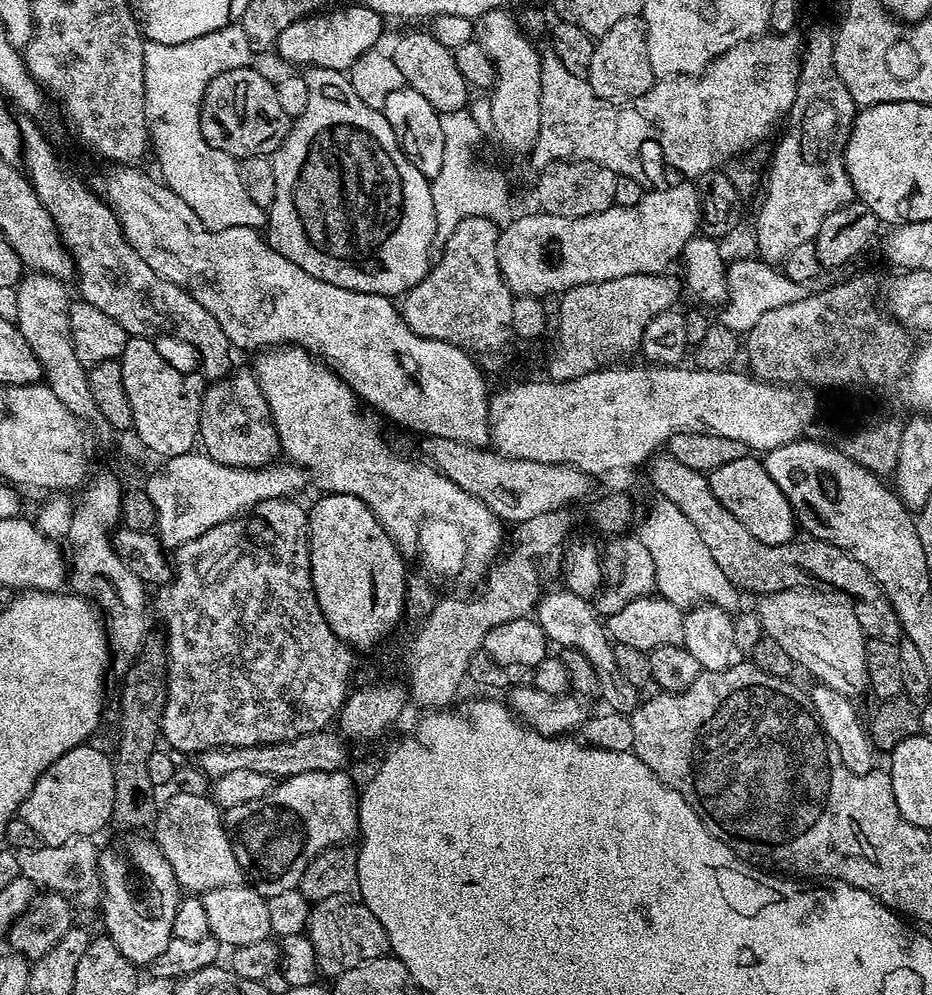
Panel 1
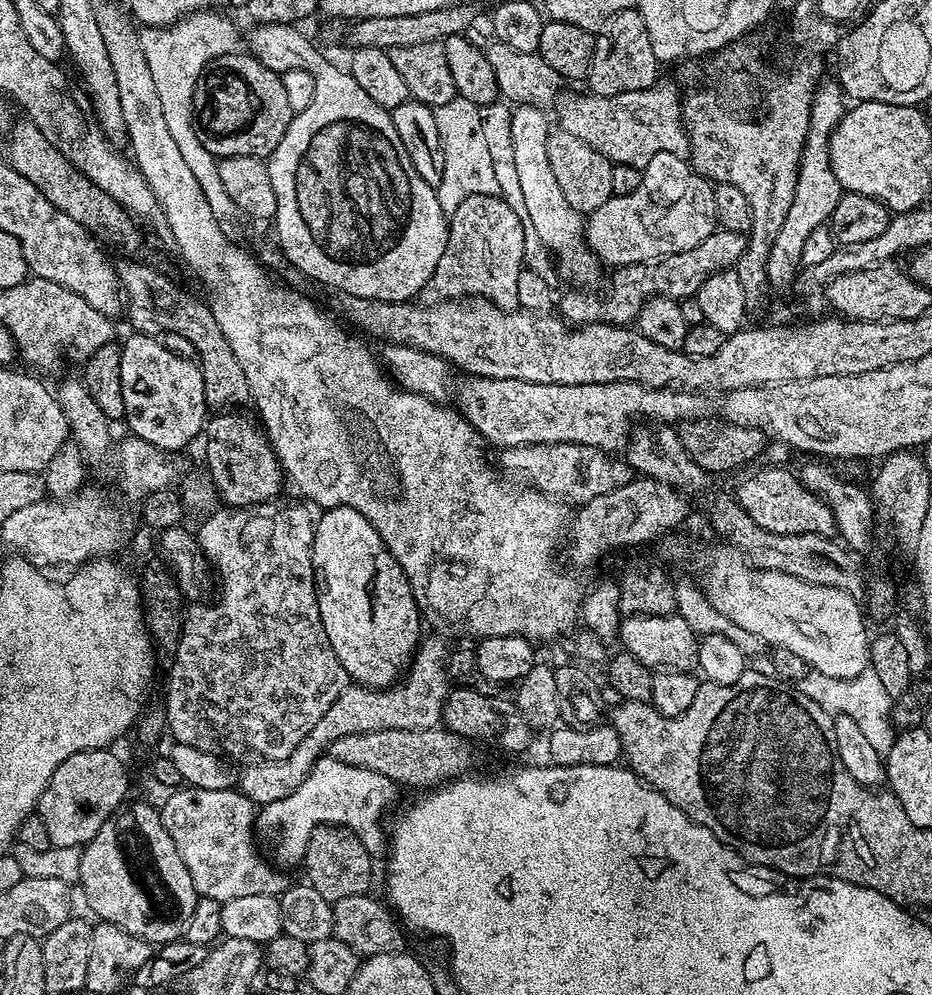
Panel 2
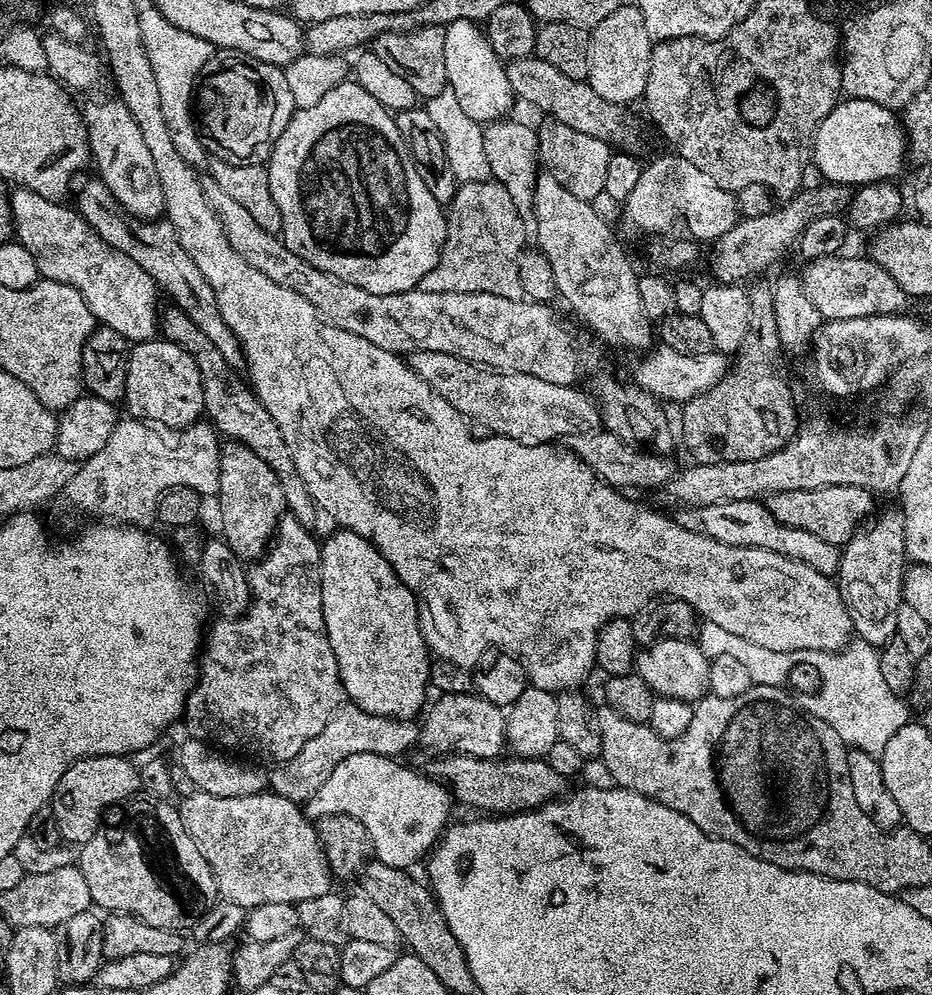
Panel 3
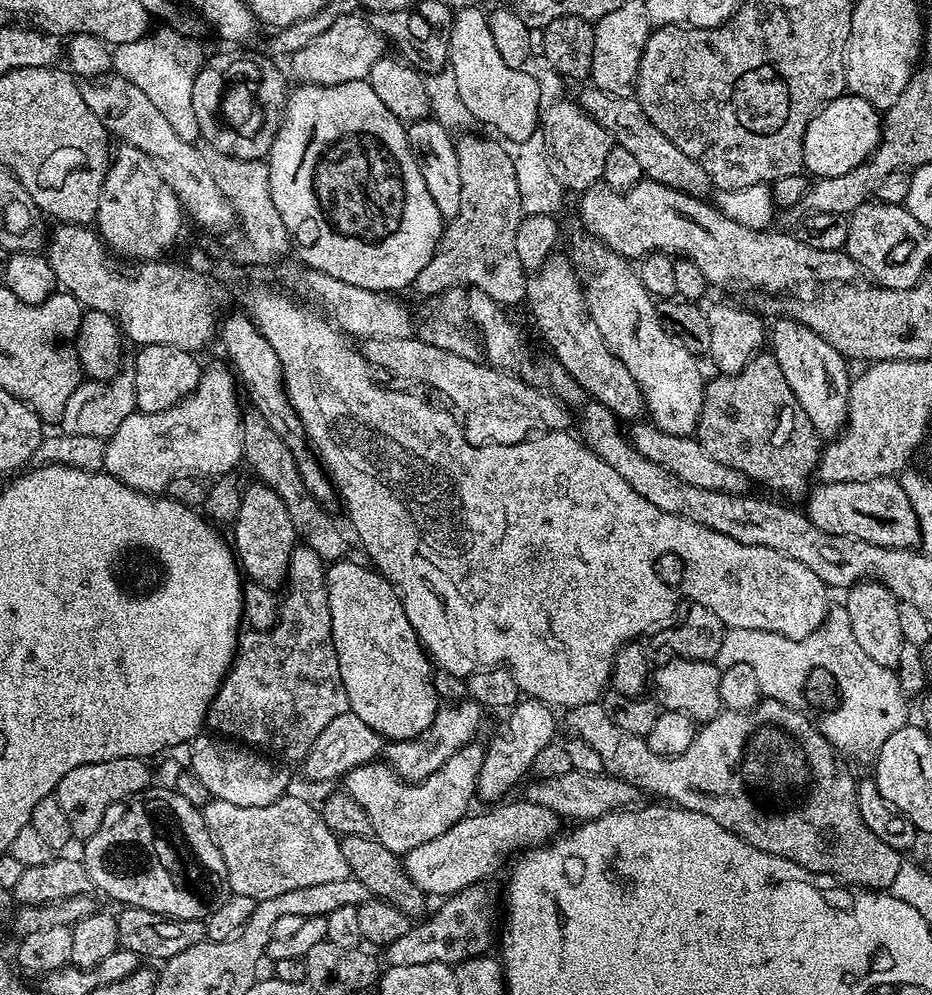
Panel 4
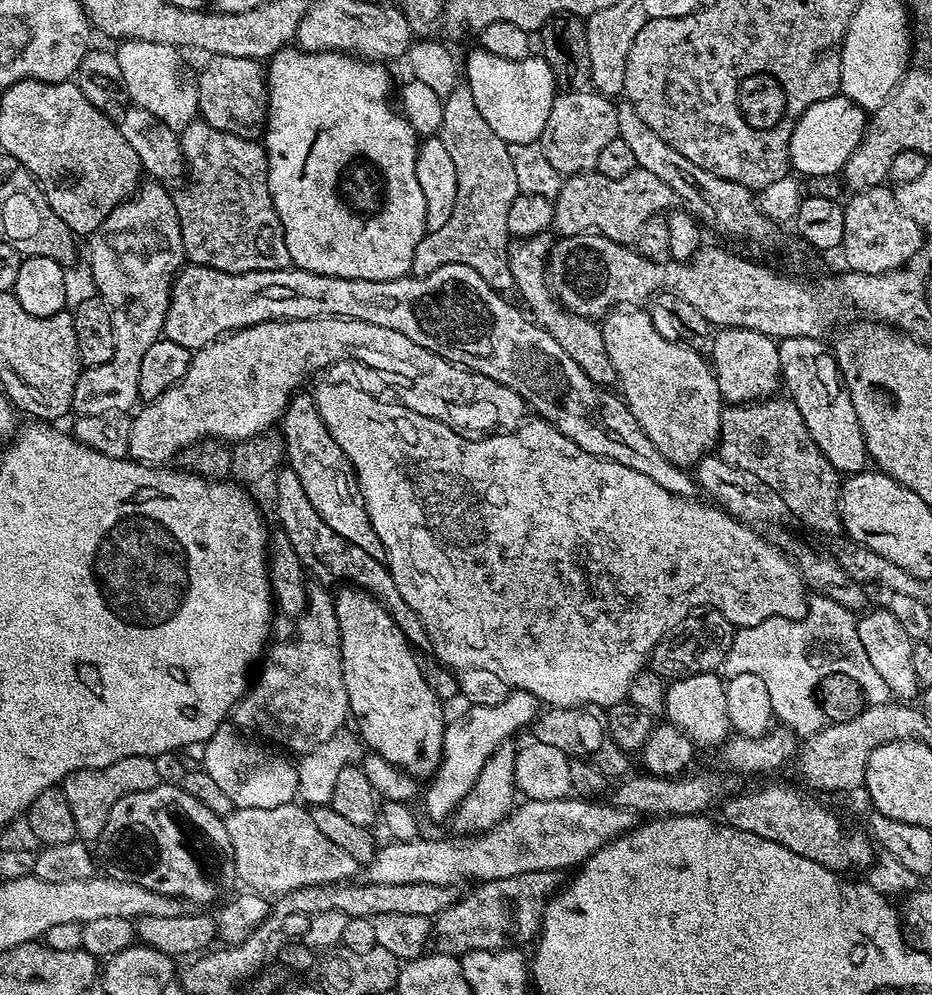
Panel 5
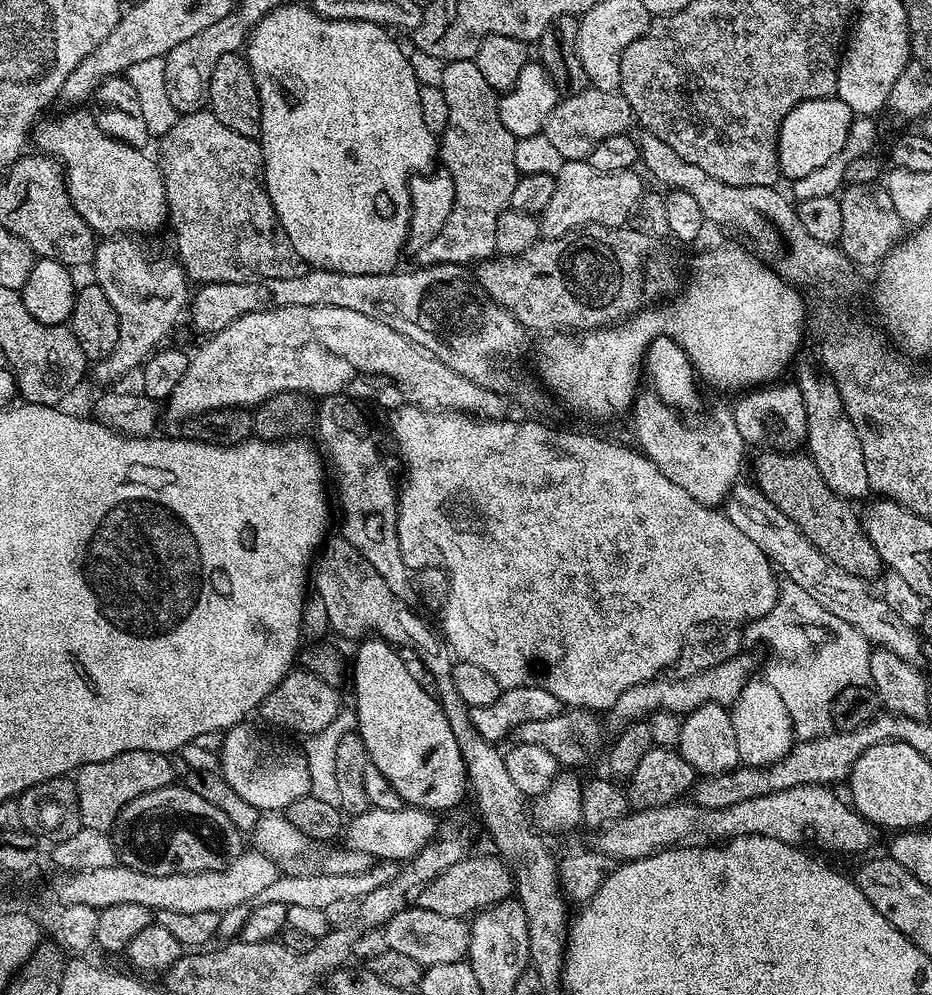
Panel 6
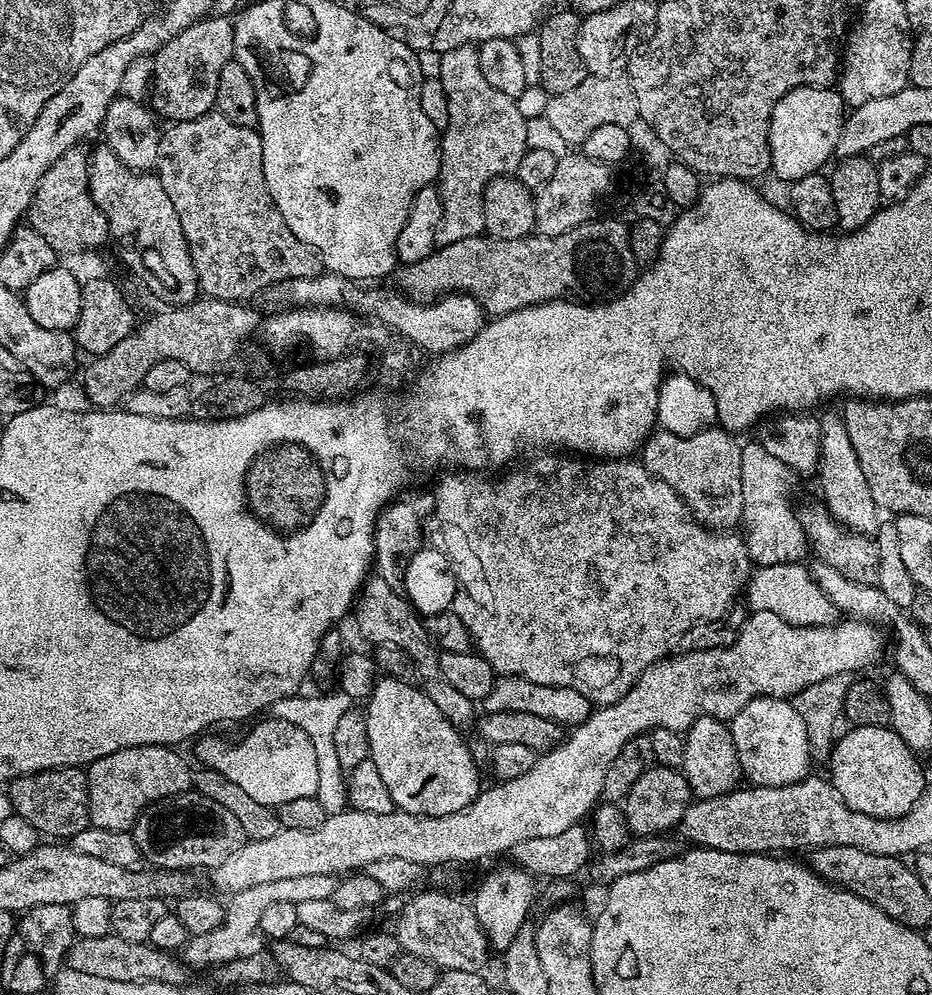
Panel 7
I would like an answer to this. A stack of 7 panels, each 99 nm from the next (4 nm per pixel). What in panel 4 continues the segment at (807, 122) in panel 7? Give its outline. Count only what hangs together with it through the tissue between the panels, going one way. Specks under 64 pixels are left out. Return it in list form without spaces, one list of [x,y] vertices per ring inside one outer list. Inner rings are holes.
[[[845,94],[837,100],[831,100],[806,126],[802,142],[804,168],[816,178],[837,176],[854,170],[878,146],[881,123],[881,113],[870,102],[866,102],[866,98]]]

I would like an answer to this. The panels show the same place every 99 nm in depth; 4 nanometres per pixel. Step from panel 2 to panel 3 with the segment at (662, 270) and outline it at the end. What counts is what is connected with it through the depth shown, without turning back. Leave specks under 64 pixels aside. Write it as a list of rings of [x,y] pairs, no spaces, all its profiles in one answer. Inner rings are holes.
[[[820,182],[817,188],[805,187],[796,193],[791,200],[783,201],[775,210],[758,217],[745,216],[726,234],[722,234],[711,245],[712,260],[716,263],[715,279],[722,284],[737,284],[746,276],[763,270],[767,264],[772,264],[787,248],[791,249],[800,239],[802,230],[814,222],[814,218],[823,216],[838,216],[847,209],[852,201],[852,192],[847,184],[829,184]]]

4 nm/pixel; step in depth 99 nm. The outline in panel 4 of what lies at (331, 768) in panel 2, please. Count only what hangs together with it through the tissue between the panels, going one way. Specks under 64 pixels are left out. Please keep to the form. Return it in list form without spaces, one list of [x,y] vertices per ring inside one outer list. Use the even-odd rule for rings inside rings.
[[[480,742],[462,746],[450,758],[446,758],[446,762],[442,762],[442,766],[438,766],[438,770],[430,774],[430,778],[415,782],[401,780],[383,762],[363,764],[350,770],[347,776],[343,777],[342,788],[350,798],[354,798],[354,802],[358,802],[358,806],[362,806],[362,810],[366,810],[366,815],[370,818],[372,835],[382,842],[382,846],[386,846],[386,850],[391,852],[403,854],[414,850],[416,846],[422,846],[424,842],[438,838],[438,834],[446,834],[450,826],[454,826],[463,816],[469,815],[471,808],[468,807],[471,806],[472,800],[477,799],[476,783],[482,770],[484,750],[485,745]]]

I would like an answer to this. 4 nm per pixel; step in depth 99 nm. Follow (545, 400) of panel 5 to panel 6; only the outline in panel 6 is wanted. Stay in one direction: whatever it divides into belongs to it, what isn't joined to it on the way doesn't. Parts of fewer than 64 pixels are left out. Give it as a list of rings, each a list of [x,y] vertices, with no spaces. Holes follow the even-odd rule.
[[[434,264],[413,269],[413,272],[342,274],[317,268],[298,278],[251,284],[202,284],[191,297],[190,316],[192,312],[192,324],[198,331],[215,334],[242,314],[282,304],[358,310],[358,314],[366,314],[366,318],[381,320],[390,330],[410,338],[410,342],[418,342],[418,346],[430,350],[430,354],[450,366],[450,370],[470,378],[478,386],[501,398],[512,395],[524,404],[534,403],[540,396],[539,390],[530,381],[512,376],[516,359],[528,344],[529,333],[525,328],[484,293],[465,265]]]

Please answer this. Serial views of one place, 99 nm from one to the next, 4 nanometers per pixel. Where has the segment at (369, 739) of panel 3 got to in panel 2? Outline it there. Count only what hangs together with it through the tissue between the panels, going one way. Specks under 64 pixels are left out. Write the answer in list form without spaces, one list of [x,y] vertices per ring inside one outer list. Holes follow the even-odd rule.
[[[425,635],[406,669],[406,675],[395,686],[381,690],[355,682],[349,683],[342,694],[334,698],[330,710],[326,710],[326,714],[318,718],[318,726],[314,726],[314,730],[310,730],[310,734],[306,734],[306,738],[302,738],[302,742],[298,742],[298,746],[294,746],[294,750],[290,750],[286,758],[245,763],[238,772],[238,791],[257,806],[278,802],[278,798],[294,794],[294,790],[302,786],[317,760],[325,755],[326,749],[338,738],[346,738],[346,734],[437,727],[444,719],[444,706],[448,702],[450,691],[446,663],[449,651],[450,645],[442,637]]]

